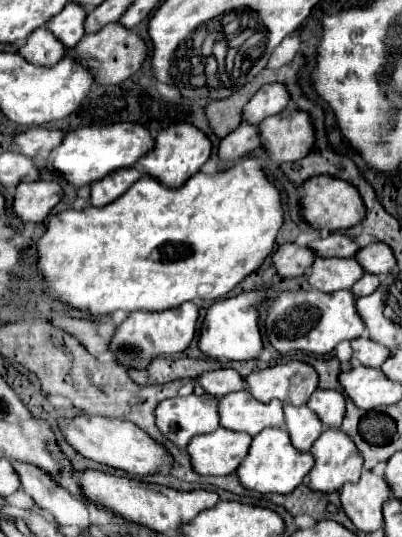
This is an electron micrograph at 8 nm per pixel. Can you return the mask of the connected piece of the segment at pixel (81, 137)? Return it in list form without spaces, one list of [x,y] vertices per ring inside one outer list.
[[[122,121],[110,125],[90,125],[68,131],[62,145],[50,153],[46,169],[52,171],[54,175],[58,171],[58,175],[62,175],[66,181],[70,181],[76,187],[82,187],[110,175],[116,169],[138,163],[138,159],[148,155],[152,149],[154,149],[154,139],[150,131],[140,123]]]

